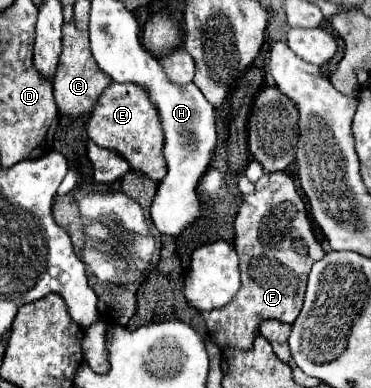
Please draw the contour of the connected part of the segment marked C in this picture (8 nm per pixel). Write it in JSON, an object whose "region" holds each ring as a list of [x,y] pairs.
{"region":[[[71,23],[63,25],[63,53],[61,53],[61,63],[57,69],[57,75],[53,79],[53,93],[55,93],[55,103],[61,115],[67,115],[71,119],[77,119],[93,109],[97,103],[99,95],[103,89],[111,83],[111,77],[101,73],[97,69],[97,63],[93,61],[91,49],[89,49],[89,35],[87,31],[77,31],[77,27]]]}

